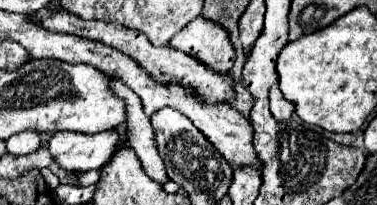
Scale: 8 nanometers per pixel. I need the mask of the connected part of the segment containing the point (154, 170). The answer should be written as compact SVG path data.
M111 78L111 92L117 98L123 98L123 102L125 102L125 110L127 110L125 128L129 134L129 146L135 150L147 176L163 186L169 178L165 174L161 156L157 154L157 148L153 142L153 128L151 128L147 114L143 112L141 98L119 78Z

